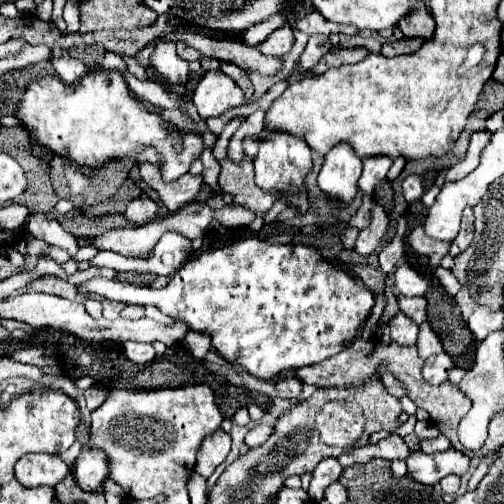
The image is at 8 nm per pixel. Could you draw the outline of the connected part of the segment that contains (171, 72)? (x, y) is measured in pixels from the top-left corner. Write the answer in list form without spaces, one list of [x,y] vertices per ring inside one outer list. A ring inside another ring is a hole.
[[[159,40],[153,54],[151,54],[151,58],[149,58],[149,66],[169,86],[187,82],[189,64],[175,54],[175,42]]]

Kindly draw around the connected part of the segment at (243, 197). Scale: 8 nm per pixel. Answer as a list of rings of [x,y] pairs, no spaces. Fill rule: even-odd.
[[[229,158],[221,162],[221,174],[219,174],[219,186],[225,194],[233,196],[233,202],[259,214],[265,214],[273,202],[277,200],[277,194],[263,192],[253,182],[253,162],[243,160],[241,164],[233,164]]]

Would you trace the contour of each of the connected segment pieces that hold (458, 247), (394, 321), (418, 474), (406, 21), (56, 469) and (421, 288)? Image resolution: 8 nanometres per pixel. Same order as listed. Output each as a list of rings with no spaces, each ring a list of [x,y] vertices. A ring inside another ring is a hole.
[[[465,208],[463,212],[463,220],[461,220],[461,230],[457,234],[457,238],[453,240],[453,246],[451,246],[451,256],[457,256],[459,252],[467,250],[469,244],[473,240],[473,210],[471,208]]]
[[[397,312],[391,320],[389,320],[389,326],[391,326],[391,340],[397,342],[397,344],[403,344],[403,346],[413,346],[417,342],[417,334],[419,334],[419,328],[417,324],[407,318],[405,314]]]
[[[449,448],[445,452],[435,452],[435,454],[423,454],[419,450],[407,458],[407,468],[413,480],[433,486],[449,474],[463,476],[469,470],[469,458],[455,448]]]
[[[421,2],[421,8],[415,10],[413,14],[407,14],[397,26],[399,26],[399,30],[403,32],[405,38],[429,40],[429,38],[433,36],[433,30],[435,30],[435,20],[433,20],[433,16],[427,12],[425,4]]]
[[[25,454],[15,464],[15,476],[27,488],[57,486],[57,482],[61,482],[69,472],[71,466],[55,454]]]
[[[401,264],[397,270],[395,270],[395,290],[399,294],[405,294],[405,296],[423,296],[425,290],[429,288],[431,280],[429,276],[421,274],[419,270],[415,270],[411,264]]]

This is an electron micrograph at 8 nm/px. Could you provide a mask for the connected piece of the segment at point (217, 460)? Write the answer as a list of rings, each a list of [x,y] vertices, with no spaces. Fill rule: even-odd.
[[[217,430],[213,434],[209,434],[197,454],[197,464],[195,464],[195,472],[201,474],[203,478],[209,478],[213,474],[213,470],[227,458],[231,448],[231,436],[223,430]]]

